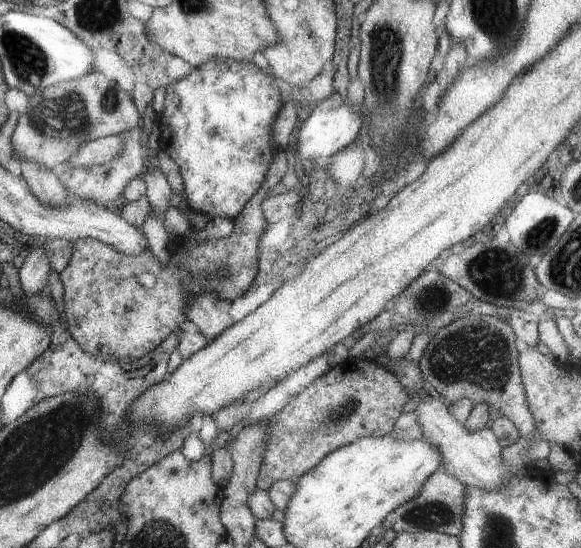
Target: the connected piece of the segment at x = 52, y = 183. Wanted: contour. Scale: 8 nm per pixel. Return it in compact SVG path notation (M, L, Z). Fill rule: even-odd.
M31 161L19 162L20 176L26 181L31 193L46 206L65 206L65 198L61 182L55 175L55 170L43 168Z

